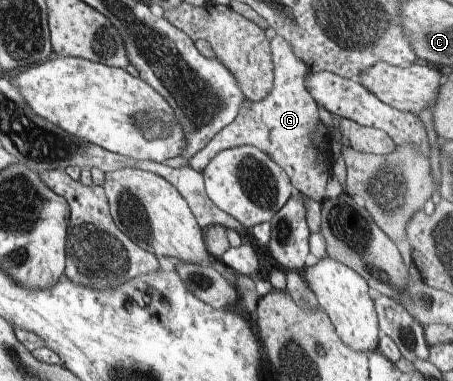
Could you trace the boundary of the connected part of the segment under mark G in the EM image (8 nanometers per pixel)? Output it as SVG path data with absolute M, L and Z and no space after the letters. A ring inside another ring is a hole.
M275 36L271 43L273 57L273 89L262 100L241 102L235 120L221 129L198 153L189 159L189 166L203 172L204 168L221 151L240 146L254 146L272 158L290 178L291 184L300 194L322 203L326 197L327 181L331 175L319 156L313 132L320 121L318 104L313 100L304 82L309 67L293 51L291 43L282 36Z

